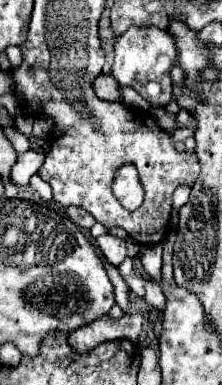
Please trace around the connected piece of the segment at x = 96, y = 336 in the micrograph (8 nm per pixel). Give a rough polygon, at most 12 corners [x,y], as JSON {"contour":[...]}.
{"contour":[[143,313],[103,317],[69,335],[85,353],[105,341],[137,341]]}

